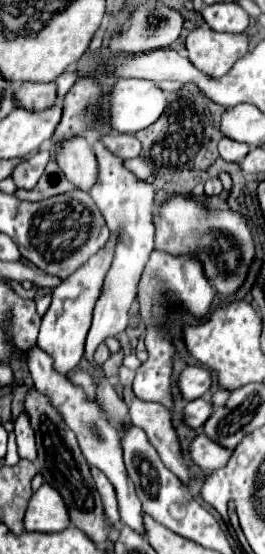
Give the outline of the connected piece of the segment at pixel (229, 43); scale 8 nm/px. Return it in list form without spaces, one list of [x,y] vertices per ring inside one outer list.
[[[199,26],[187,34],[189,60],[207,76],[219,78],[249,52],[245,34],[221,34],[207,26]]]

